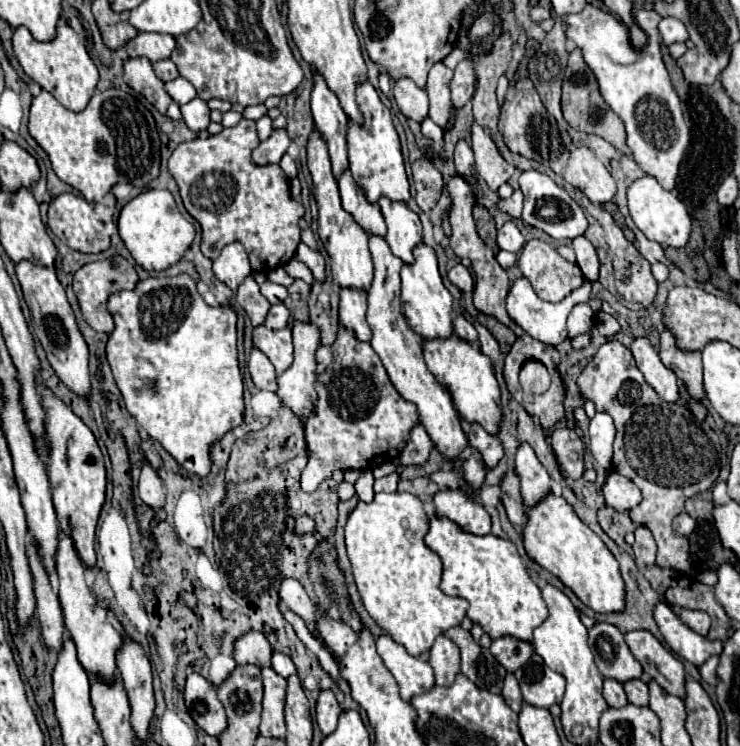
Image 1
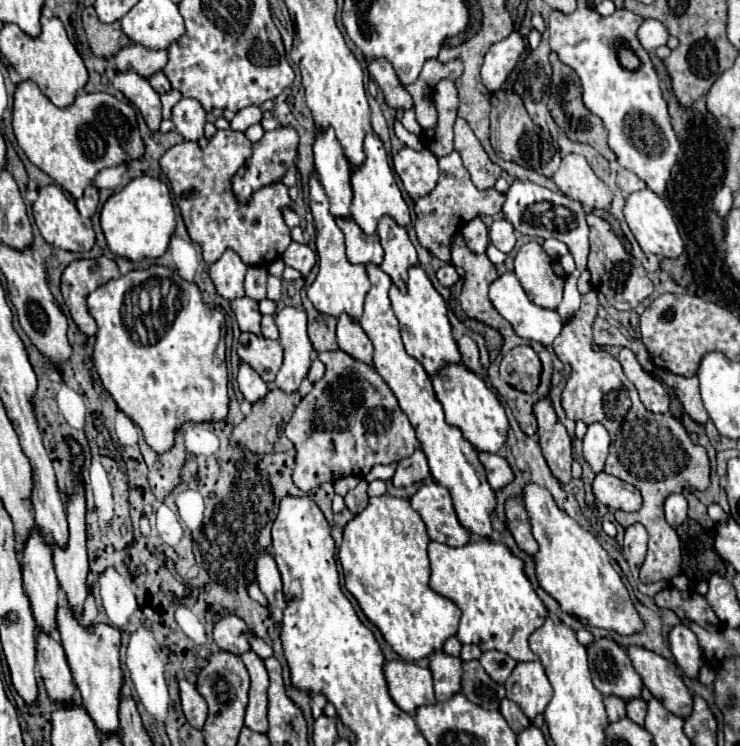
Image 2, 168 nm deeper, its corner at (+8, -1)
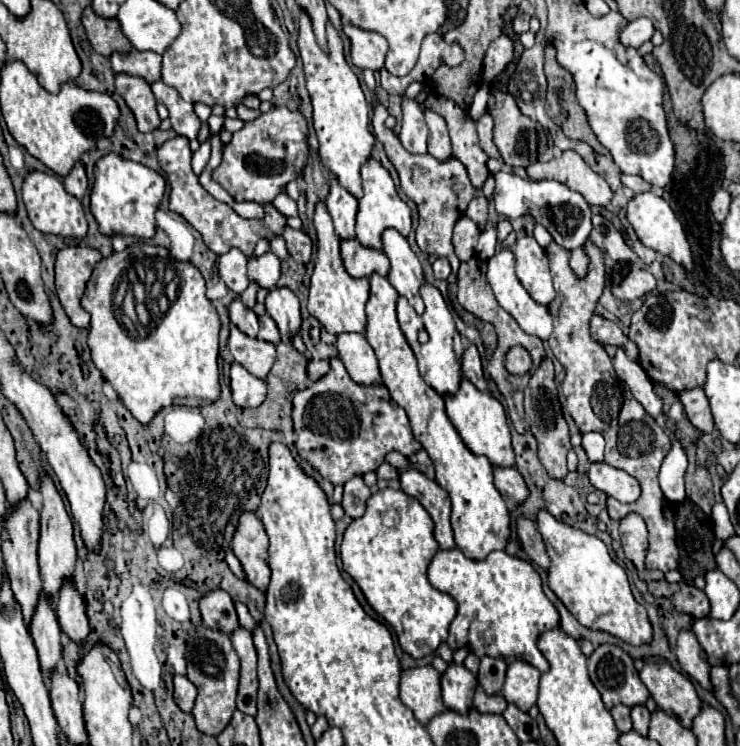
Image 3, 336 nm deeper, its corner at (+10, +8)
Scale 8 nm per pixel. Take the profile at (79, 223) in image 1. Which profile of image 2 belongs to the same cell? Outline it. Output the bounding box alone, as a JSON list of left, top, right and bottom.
[32,185,96,253]

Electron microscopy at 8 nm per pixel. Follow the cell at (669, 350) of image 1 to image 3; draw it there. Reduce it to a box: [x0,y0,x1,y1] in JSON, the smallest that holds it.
[680,388,714,434]

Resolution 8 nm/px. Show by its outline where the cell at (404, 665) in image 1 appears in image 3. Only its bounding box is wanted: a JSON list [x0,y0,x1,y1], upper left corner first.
[400,666,446,726]

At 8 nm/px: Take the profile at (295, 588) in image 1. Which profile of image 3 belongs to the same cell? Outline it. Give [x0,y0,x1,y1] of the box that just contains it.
[232,512,268,590]

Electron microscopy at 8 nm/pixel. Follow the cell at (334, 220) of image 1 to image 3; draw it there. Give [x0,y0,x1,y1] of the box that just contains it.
[308,202,370,334]

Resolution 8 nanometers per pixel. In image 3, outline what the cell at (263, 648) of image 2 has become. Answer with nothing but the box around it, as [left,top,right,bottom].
[234,602,256,630]

